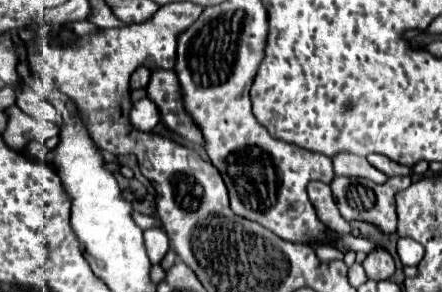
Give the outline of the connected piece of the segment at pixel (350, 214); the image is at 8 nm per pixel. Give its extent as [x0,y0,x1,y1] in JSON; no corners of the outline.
[329,176,411,234]

